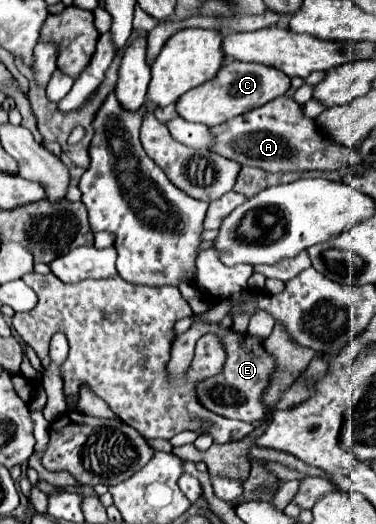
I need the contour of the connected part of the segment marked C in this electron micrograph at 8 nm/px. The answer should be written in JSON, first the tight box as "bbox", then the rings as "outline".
{"bbox":[177,62,291,126],"outline":[[[225,62],[217,76],[179,98],[177,110],[189,122],[201,122],[205,126],[217,126],[225,120],[231,120],[239,114],[245,114],[253,108],[259,108],[279,96],[283,96],[291,88],[291,78],[285,76],[279,68],[257,64],[257,62]]]}

